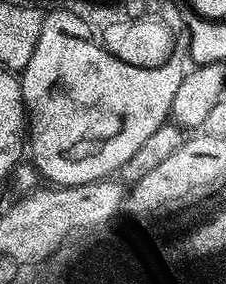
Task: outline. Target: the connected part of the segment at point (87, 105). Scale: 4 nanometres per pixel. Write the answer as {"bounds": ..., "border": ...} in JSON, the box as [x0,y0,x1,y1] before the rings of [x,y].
{"bounds":[19,24,190,186],"border":[[[49,24],[42,25],[39,44],[35,44],[35,53],[31,56],[31,60],[27,60],[24,70],[20,71],[19,74],[21,91],[23,92],[23,100],[27,111],[27,138],[31,143],[31,154],[33,150],[31,162],[38,175],[44,181],[45,178],[49,181],[46,183],[58,186],[82,186],[88,182],[100,182],[116,175],[120,171],[121,166],[127,164],[127,160],[131,160],[131,156],[135,156],[135,152],[139,152],[139,148],[143,145],[143,140],[147,140],[147,136],[151,136],[151,132],[155,132],[155,128],[166,125],[173,109],[175,92],[179,92],[179,84],[183,84],[183,80],[188,76],[190,69],[189,35],[185,32],[176,35],[173,50],[165,62],[157,67],[136,67],[135,64],[129,64],[126,60],[117,59],[111,52],[105,50],[104,45],[99,43],[91,44],[90,41],[76,36],[72,38],[63,36],[63,32],[56,24],[50,24],[50,26]]]}

